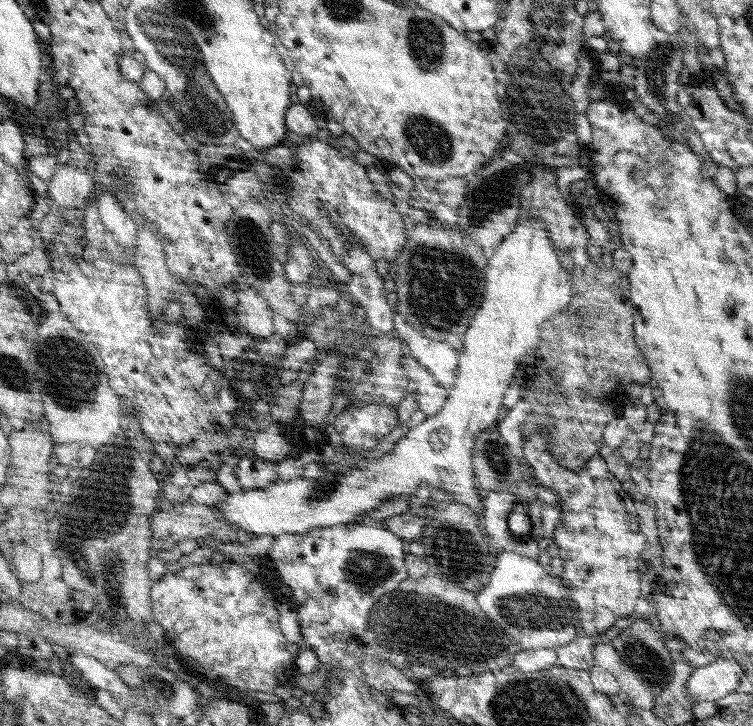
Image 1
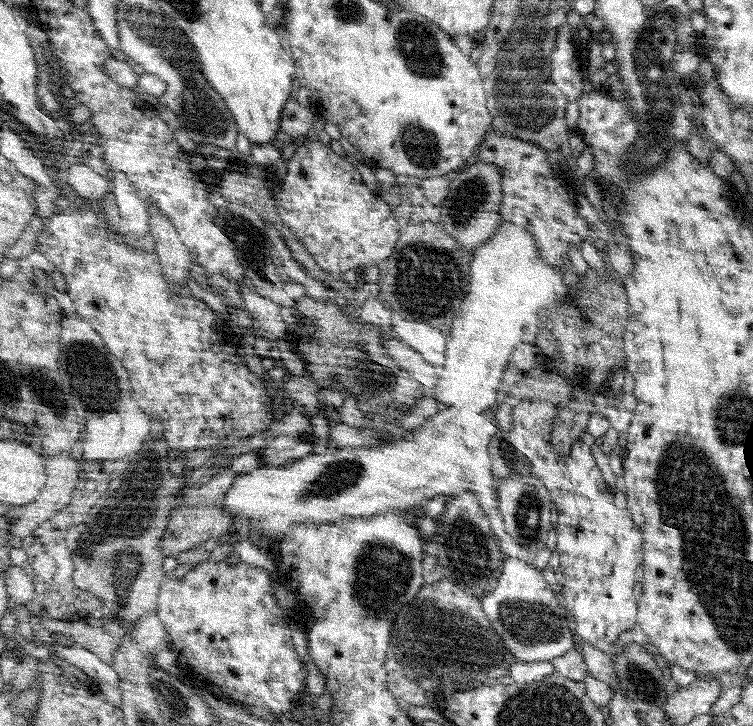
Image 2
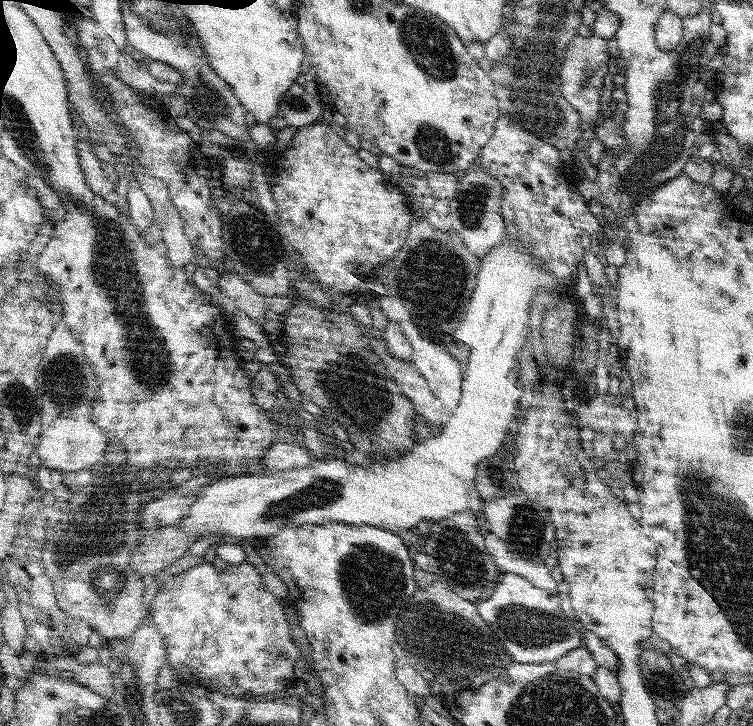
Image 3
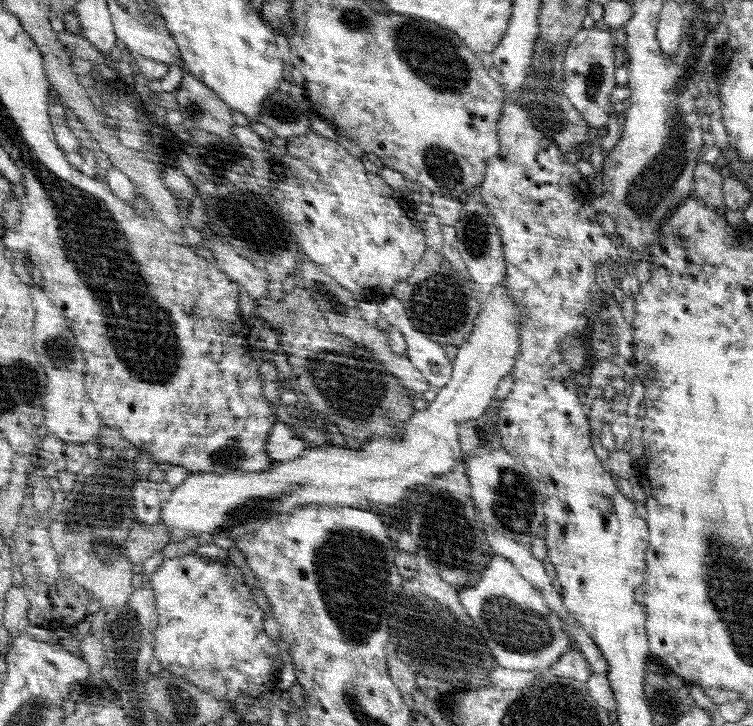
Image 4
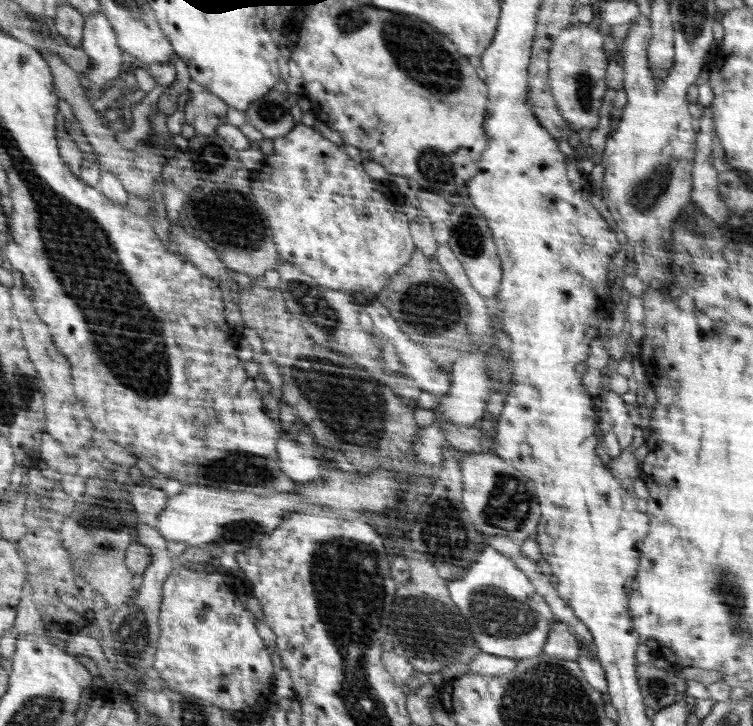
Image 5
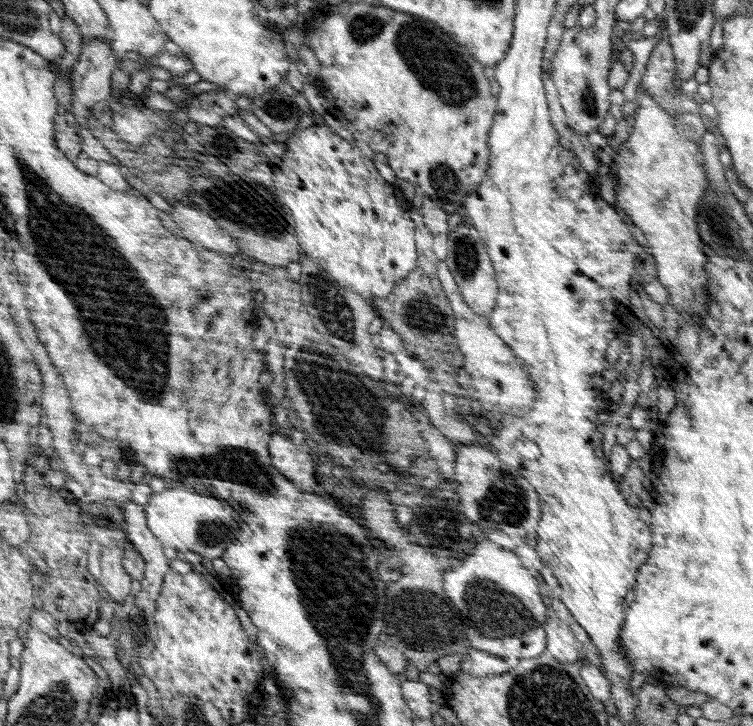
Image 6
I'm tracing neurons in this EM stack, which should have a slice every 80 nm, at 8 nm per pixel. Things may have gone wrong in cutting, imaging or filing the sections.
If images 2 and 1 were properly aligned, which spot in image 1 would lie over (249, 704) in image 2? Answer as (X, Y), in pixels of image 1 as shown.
(237, 690)

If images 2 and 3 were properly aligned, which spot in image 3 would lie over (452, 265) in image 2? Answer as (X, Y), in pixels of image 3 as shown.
(461, 260)

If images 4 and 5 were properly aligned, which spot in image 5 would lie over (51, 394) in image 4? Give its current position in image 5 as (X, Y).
(48, 399)

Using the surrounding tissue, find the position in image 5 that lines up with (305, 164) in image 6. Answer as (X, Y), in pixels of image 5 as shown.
(283, 167)

